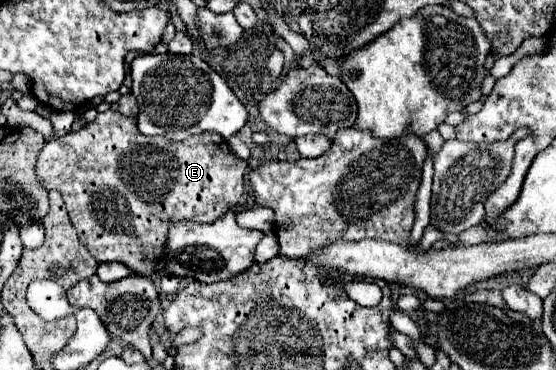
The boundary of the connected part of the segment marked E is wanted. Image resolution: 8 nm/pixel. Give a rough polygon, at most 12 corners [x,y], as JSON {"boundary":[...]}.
{"boundary":[[97,114],[47,142],[97,262],[163,272],[171,218],[247,202],[219,134],[173,142]]}

